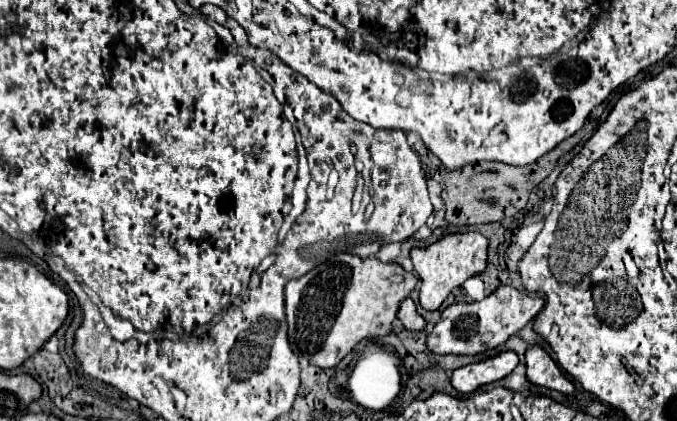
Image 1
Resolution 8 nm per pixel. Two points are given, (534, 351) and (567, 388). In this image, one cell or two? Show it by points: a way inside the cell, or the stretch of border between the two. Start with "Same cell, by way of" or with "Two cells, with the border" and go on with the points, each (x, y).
Same cell, by way of (539, 368), (541, 376), (549, 379), (552, 384)

